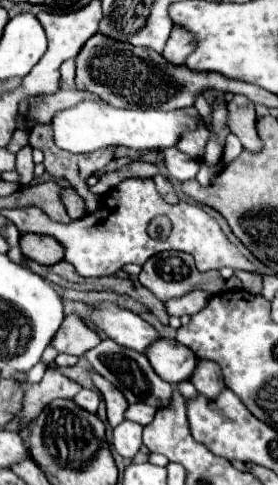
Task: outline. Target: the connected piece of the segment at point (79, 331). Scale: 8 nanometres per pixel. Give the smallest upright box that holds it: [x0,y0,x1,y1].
[52,315,100,357]

